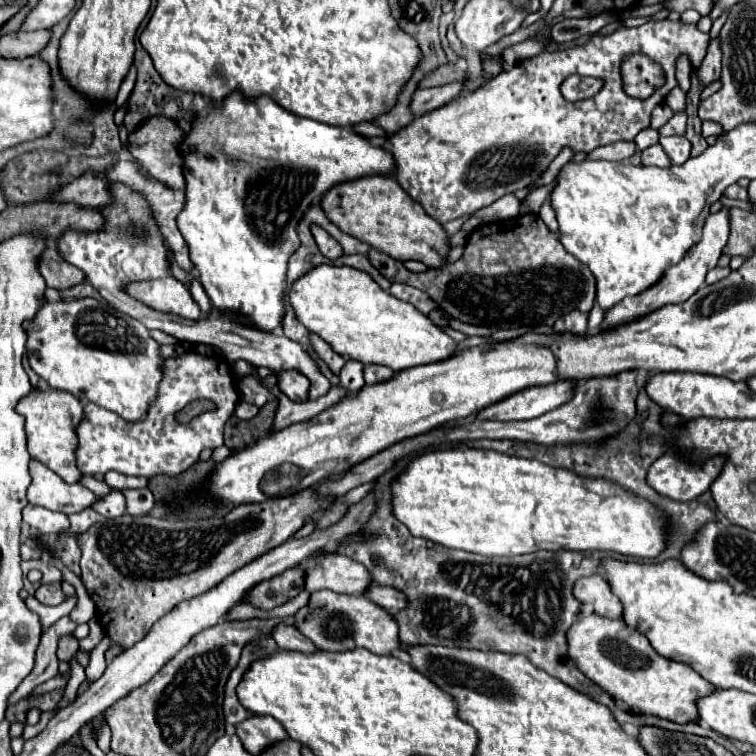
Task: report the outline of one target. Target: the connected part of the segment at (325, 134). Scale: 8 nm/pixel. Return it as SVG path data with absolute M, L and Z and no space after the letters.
M231 91L231 95L227 95L223 99L221 105L211 105L209 107L209 115L201 117L201 119L191 119L189 123L189 131L185 135L185 141L181 143L181 157L183 157L183 171L185 171L185 205L181 209L181 213L177 215L177 227L183 235L183 239L189 245L191 251L191 261L195 265L195 269L199 271L199 281L205 287L205 293L209 295L211 303L221 309L221 311L237 311L243 315L243 319L235 319L243 325L251 325L263 331L273 331L275 327L281 325L281 319L285 315L285 307L283 307L283 287L285 287L285 273L287 273L287 259L293 255L293 251L299 247L299 237L297 237L297 223L299 219L305 215L305 211L309 209L309 205L313 201L317 201L327 189L331 189L337 183L349 181L349 179L357 179L363 175L387 175L393 171L393 157L387 151L381 151L381 147L373 147L369 145L369 141L357 133L353 133L347 127L333 127L333 125L325 125L313 119L303 119L297 117L289 111L285 111L281 105L277 105L273 99L269 99L267 95L261 95L257 99L247 99L241 91Z

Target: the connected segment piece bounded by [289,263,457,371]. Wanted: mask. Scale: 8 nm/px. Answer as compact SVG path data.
M321 263L317 269L307 271L301 279L293 281L289 305L293 307L297 321L325 339L335 353L361 363L377 363L387 365L393 371L403 371L447 359L457 347L451 337L429 323L427 315L391 293L381 291L381 287L373 283L373 277L353 267Z

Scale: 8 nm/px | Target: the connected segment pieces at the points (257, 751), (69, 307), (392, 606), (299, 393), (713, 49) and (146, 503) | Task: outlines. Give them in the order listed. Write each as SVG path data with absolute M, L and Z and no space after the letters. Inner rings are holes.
M253 715L245 721L241 721L237 725L237 737L241 739L243 747L251 755L261 755L273 743L289 739L289 735L285 735L285 727L281 727L281 723L277 723L277 719L259 717L259 715Z
M85 297L85 299L59 299L59 301L55 301L55 305L47 301L37 311L37 315L25 325L25 331L27 331L27 357L29 357L29 365L31 365L31 369L41 379L45 379L49 383L49 387L69 391L69 393L73 393L81 401L91 401L91 403L95 403L95 405L99 405L103 409L115 411L119 417L123 417L127 421L139 421L145 415L149 403L155 399L155 391L157 391L157 385L161 381L161 355L159 355L159 345L149 337L149 331L147 331L145 325L141 325L137 319L133 319L133 317L129 317L129 315L113 309L113 307L109 307L107 303L97 301L93 297Z
M373 583L373 587L369 587L367 597L373 603L387 609L389 613L397 613L399 609L403 609L407 605L407 599L405 599L405 595L401 591L393 589L393 587L381 587L381 585L375 585L375 583Z
M279 371L277 373L277 387L293 401L301 403L307 399L309 379L301 375L301 371Z
M713 39L709 43L709 51L705 59L701 61L701 67L697 69L697 79L701 81L703 87L707 87L713 81L719 81L719 75L721 75L721 49L717 39Z
M145 487L145 489L129 489L129 491L123 491L125 497L127 497L127 511L131 515L147 515L151 513L153 505L155 505L155 499L153 499L153 493Z

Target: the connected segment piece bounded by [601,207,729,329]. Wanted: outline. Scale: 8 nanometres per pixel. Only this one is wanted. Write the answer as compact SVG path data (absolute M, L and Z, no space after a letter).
M723 207L717 213L709 213L709 217L703 223L703 235L701 235L699 243L695 243L691 247L689 255L685 255L685 259L681 259L681 263L675 263L675 267L669 267L669 271L665 271L665 275L661 277L661 283L655 283L653 287L649 287L649 291L643 291L641 295L625 297L621 303L611 307L605 313L605 321L603 321L601 329L617 327L621 323L639 319L639 317L647 315L649 311L655 311L655 309L659 309L663 305L669 305L669 303L687 301L705 283L707 271L711 271L717 265L717 259L721 257L721 249L727 243L727 237L729 237L729 207Z

